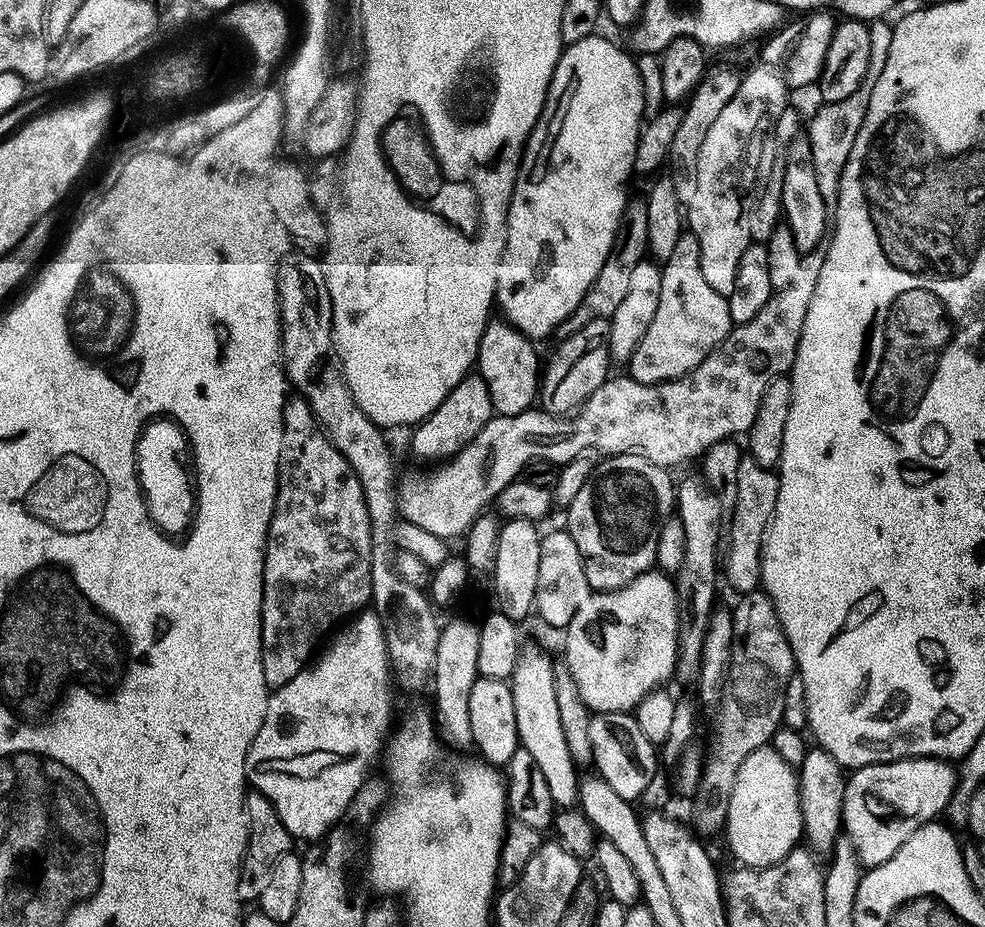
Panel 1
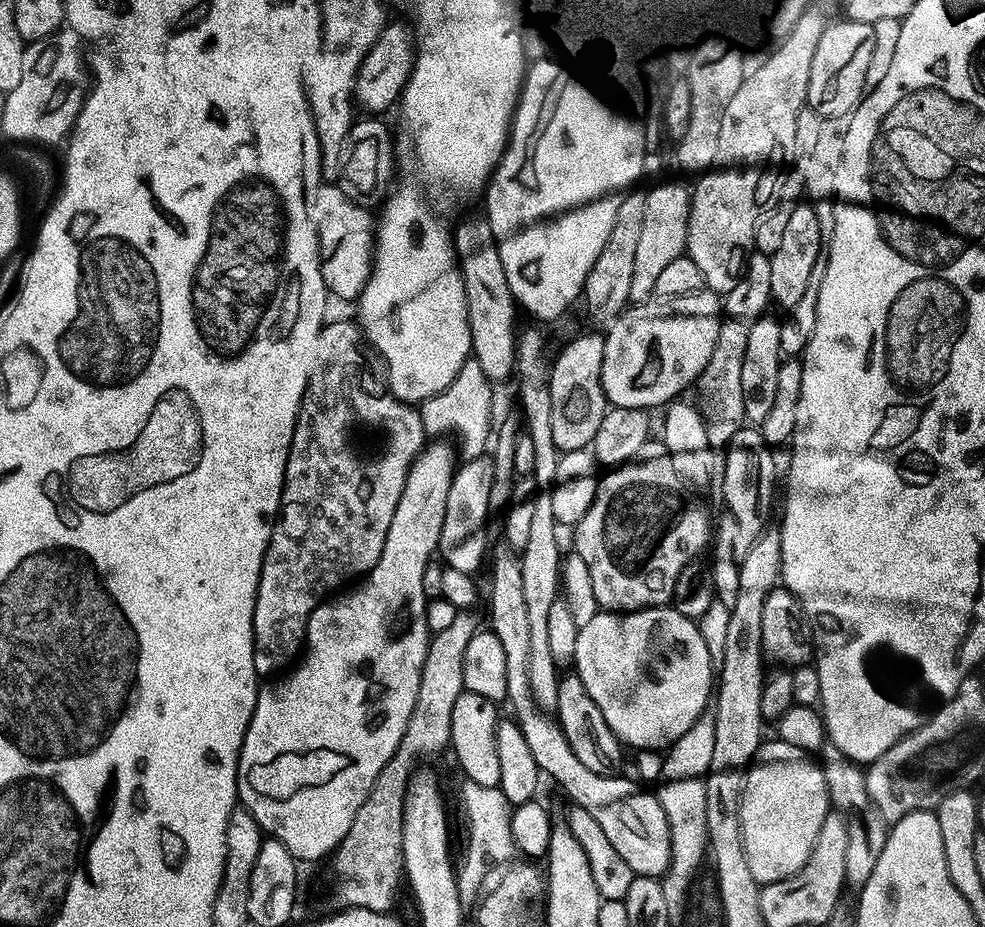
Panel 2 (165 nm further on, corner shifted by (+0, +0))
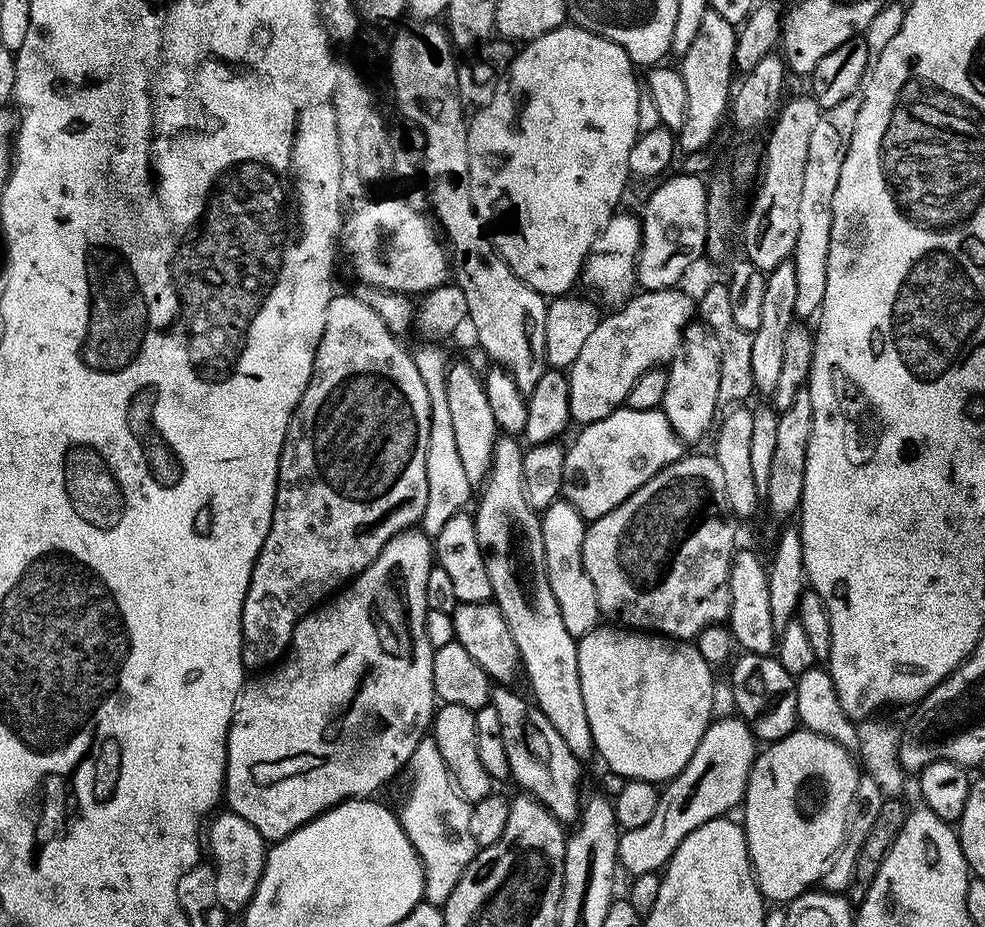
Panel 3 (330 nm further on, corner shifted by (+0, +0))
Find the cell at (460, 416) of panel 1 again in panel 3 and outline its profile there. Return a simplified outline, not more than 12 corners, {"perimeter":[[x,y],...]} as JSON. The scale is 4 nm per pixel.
{"perimeter":[[400,532],[247,681],[223,799],[265,841],[405,771],[438,707]]}

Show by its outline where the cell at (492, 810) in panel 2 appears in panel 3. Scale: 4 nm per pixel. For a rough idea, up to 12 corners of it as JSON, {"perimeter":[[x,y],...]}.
{"perimeter":[[435,740],[412,755],[400,825],[443,906],[478,851]]}

